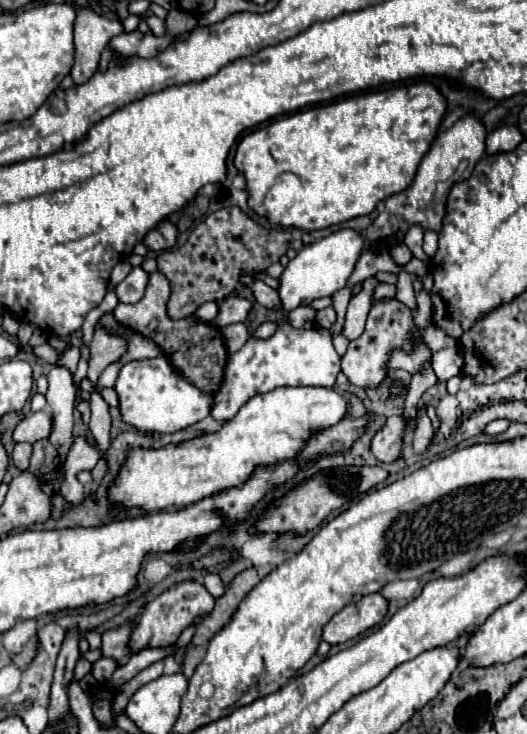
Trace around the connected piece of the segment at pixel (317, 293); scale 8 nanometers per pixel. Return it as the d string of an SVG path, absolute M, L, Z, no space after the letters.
M340 229L340 231L320 239L318 243L312 243L312 245L306 245L304 249L300 249L298 255L294 259L290 259L282 277L278 279L280 281L278 297L280 297L282 309L292 311L300 305L304 305L304 307L310 305L314 299L334 295L338 289L342 289L346 285L360 253L362 253L362 237L352 229Z

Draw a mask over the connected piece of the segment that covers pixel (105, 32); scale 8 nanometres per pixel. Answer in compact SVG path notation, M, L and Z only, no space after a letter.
M78 3L70 5L76 9L76 23L74 23L76 59L70 75L74 83L84 83L98 69L100 53L104 51L108 41L122 33L122 23L110 21L94 13L90 7L82 7Z

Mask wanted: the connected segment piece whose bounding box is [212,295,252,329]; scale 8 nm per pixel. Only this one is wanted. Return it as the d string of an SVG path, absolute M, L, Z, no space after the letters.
M236 295L226 297L218 305L220 305L220 313L216 315L216 321L212 321L212 325L218 327L218 329L222 329L226 325L232 325L232 323L238 323L238 321L244 321L248 311L250 311L250 307L252 307L250 301L240 299Z

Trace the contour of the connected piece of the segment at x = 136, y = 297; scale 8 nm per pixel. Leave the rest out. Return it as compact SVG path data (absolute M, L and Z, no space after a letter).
M134 267L130 275L116 285L116 297L122 303L136 303L144 297L146 283L148 283L148 273L142 267Z

